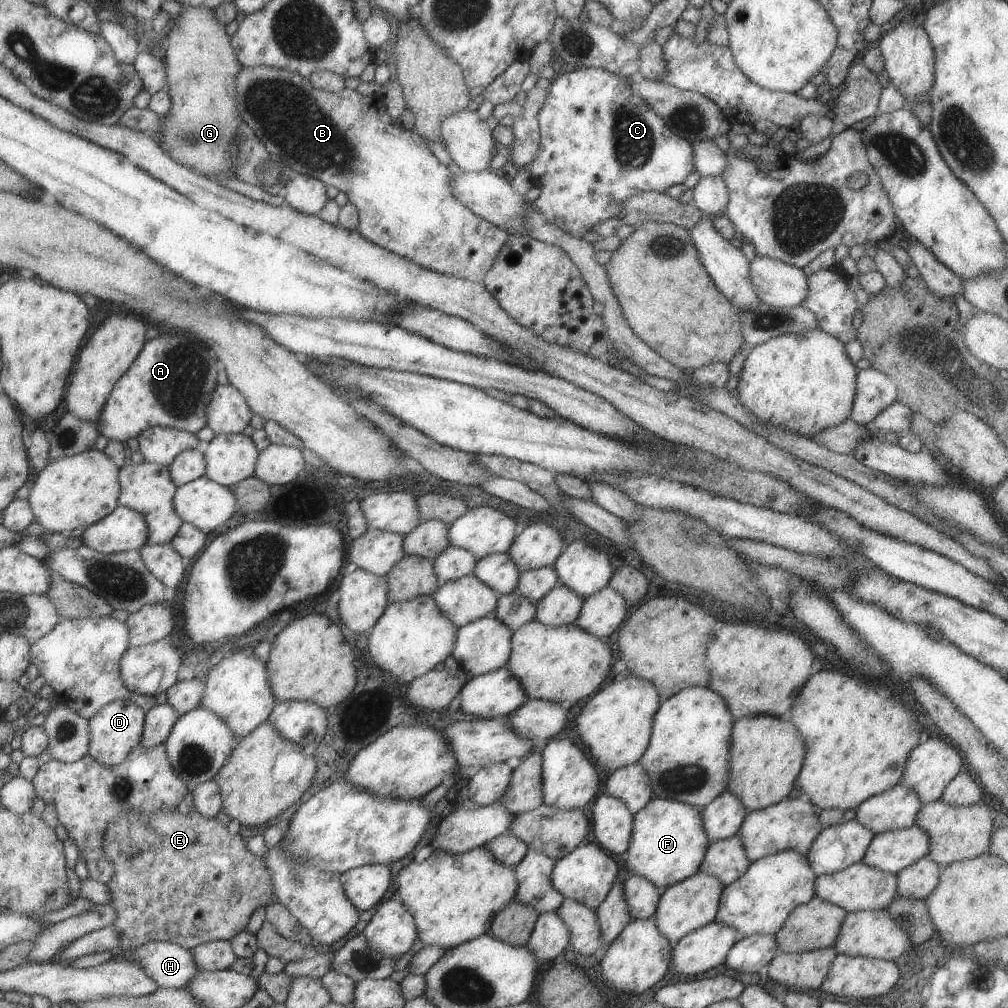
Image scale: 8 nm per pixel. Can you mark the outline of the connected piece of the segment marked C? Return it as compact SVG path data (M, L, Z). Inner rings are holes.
M579 67L573 72L566 73L559 78L555 77L547 90L547 97L538 111L539 129L541 132L541 143L536 158L530 163L532 180L541 188L540 196L532 201L532 206L544 215L548 222L555 224L564 232L578 237L579 239L590 232L594 226L608 221L609 218L616 218L623 209L624 203L641 192L658 191L666 193L670 186L683 183L686 176L695 171L693 159L693 141L674 134L666 125L665 120L645 101L642 97L631 91L630 77L622 77L619 74L608 72L596 67Z

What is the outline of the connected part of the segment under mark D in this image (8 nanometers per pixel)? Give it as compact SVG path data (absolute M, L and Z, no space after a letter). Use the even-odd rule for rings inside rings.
M118 699L103 706L89 719L89 755L106 766L119 765L124 762L133 748L141 744L145 710L132 701Z

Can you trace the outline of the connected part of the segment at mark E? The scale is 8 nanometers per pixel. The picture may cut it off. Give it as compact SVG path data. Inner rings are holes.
M179 808L162 810L150 814L144 814L138 811L121 814L120 817L107 826L103 840L103 849L105 850L105 855L113 864L113 877L107 885L112 891L113 901L111 904L117 910L117 917L112 925L121 934L121 949L139 947L148 941L170 941L191 950L195 946L210 941L230 941L233 936L245 930L248 920L254 914L255 910L258 910L260 906L268 908L270 905L278 902L273 889L273 880L266 866L265 859L248 851L244 840L239 834L230 834L227 826L217 821L215 817L206 818L195 808L189 814Z

